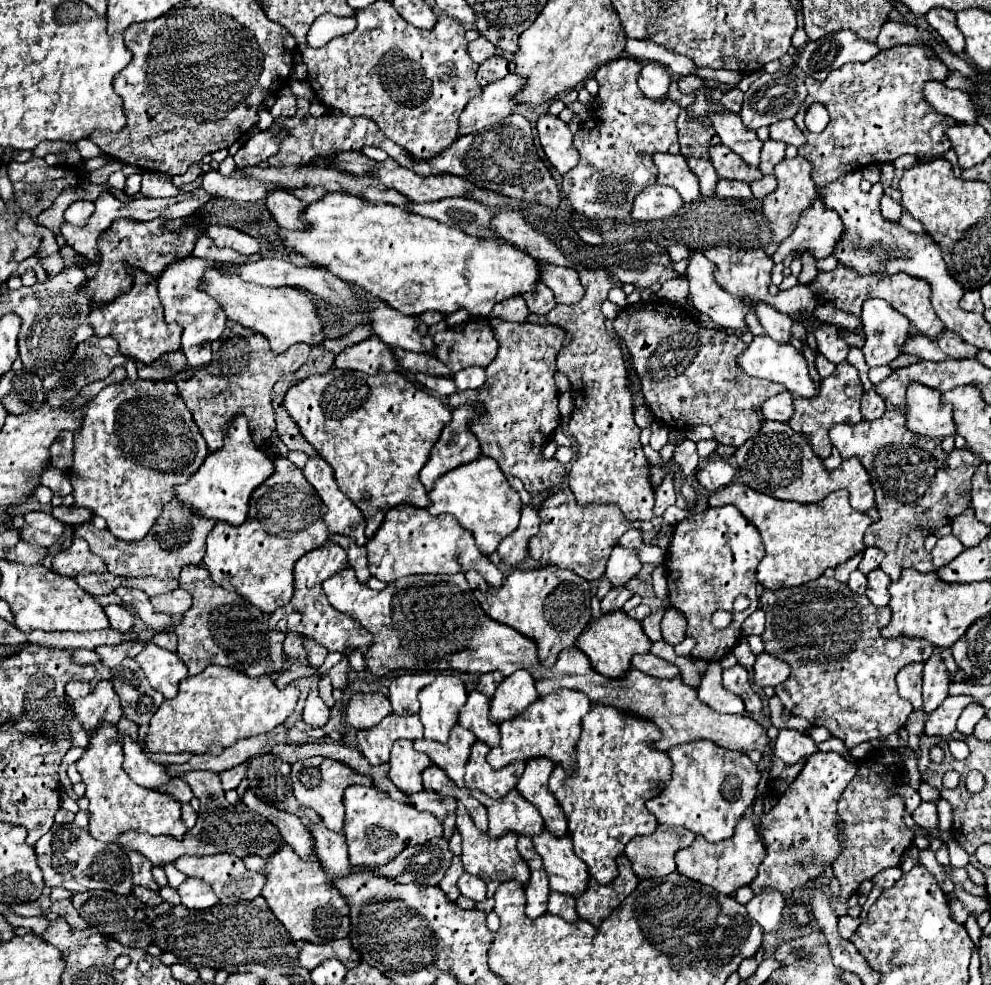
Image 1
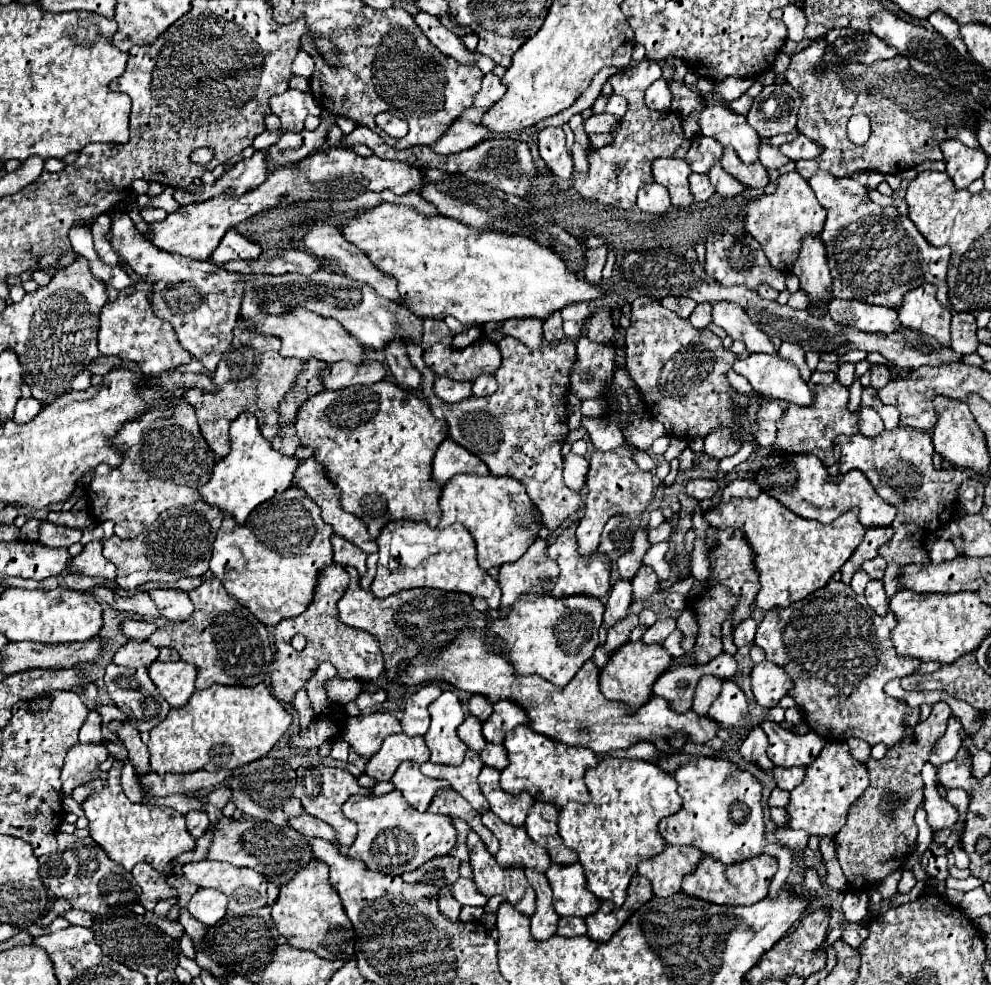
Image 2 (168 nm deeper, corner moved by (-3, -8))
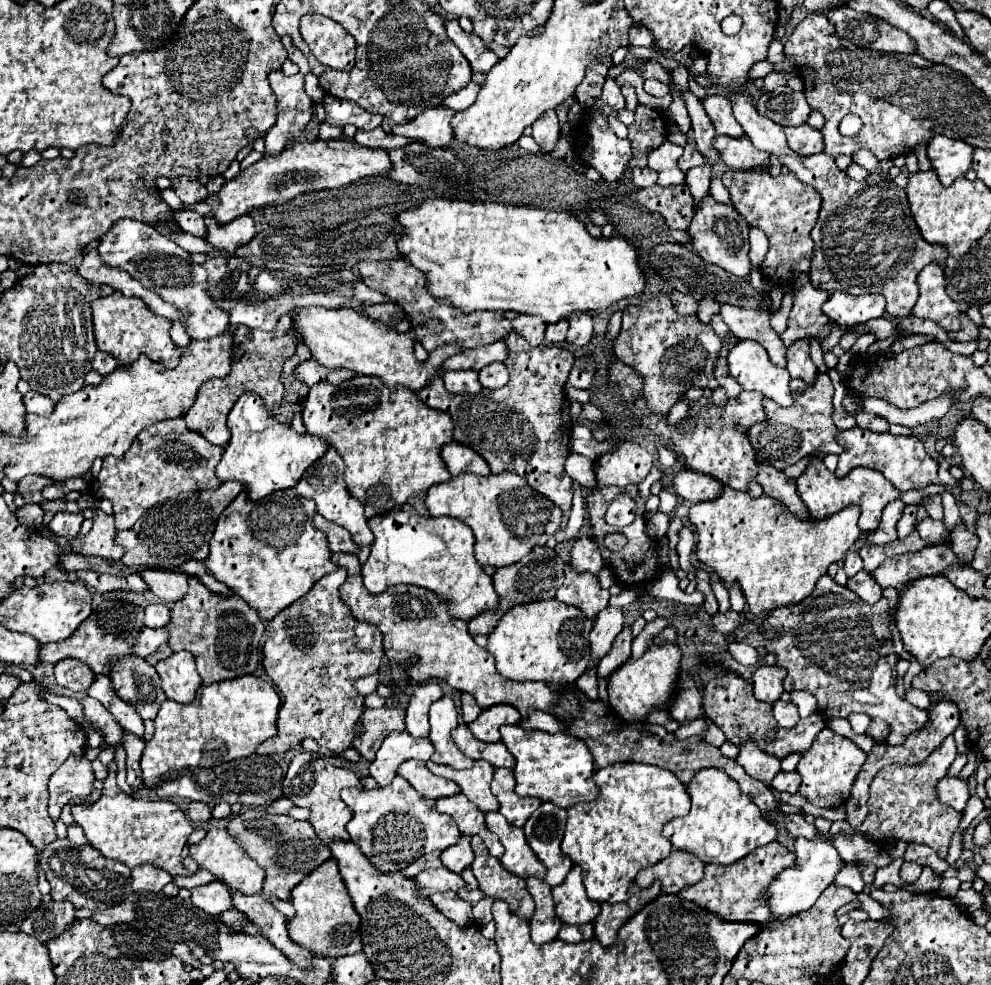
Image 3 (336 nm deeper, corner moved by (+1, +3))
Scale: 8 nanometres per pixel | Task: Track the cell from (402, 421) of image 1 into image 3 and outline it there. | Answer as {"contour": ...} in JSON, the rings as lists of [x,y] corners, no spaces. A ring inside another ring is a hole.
{"contour":[[[353,377],[341,385],[331,385],[325,381],[317,383],[309,389],[309,395],[303,403],[303,425],[307,427],[309,435],[325,439],[341,455],[347,467],[347,489],[359,503],[363,503],[367,519],[405,503],[409,503],[419,515],[429,517],[425,507],[427,489],[451,479],[439,455],[441,445],[453,439],[453,421],[449,413],[429,409],[415,393],[409,393],[409,389],[401,385],[397,385],[397,389],[389,389],[379,377]]]}

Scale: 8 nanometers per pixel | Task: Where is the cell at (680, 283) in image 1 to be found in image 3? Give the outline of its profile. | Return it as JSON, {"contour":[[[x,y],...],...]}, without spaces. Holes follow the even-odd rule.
{"contour":[[[671,291],[669,297],[671,297],[673,307],[675,307],[675,311],[679,315],[693,315],[693,313],[697,313],[697,301],[691,295],[685,295],[685,293],[679,293],[679,291]]]}

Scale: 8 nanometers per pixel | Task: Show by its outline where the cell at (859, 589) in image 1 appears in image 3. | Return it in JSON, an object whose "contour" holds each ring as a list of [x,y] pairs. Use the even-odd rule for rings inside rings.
{"contour":[[[849,551],[845,555],[845,561],[843,561],[843,567],[845,567],[845,573],[847,577],[855,577],[861,569],[863,569],[863,563],[861,563],[861,557],[857,551]]]}

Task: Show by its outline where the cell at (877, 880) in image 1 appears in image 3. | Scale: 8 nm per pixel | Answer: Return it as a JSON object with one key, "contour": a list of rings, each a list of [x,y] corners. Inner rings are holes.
{"contour":[[[905,861],[903,867],[901,867],[901,879],[905,883],[915,883],[921,875],[921,865],[919,863],[913,863],[913,861]]]}

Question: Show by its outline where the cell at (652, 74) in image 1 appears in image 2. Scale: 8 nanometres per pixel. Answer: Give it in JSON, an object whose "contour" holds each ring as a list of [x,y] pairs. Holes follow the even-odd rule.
{"contour":[[[661,78],[657,82],[653,82],[647,92],[645,92],[645,104],[651,110],[659,110],[665,112],[671,108],[671,90],[667,88],[667,82]]]}

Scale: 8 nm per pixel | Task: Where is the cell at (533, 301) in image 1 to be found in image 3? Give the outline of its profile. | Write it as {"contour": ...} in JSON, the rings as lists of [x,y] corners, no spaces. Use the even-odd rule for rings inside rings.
{"contour":[[[557,321],[557,325],[547,325],[545,341],[547,343],[561,343],[567,335],[567,321]]]}

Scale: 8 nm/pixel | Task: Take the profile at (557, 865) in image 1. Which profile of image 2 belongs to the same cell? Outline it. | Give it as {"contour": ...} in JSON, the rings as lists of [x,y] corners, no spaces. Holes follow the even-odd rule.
{"contour":[[[553,864],[547,878],[553,890],[553,908],[559,916],[587,918],[601,906],[601,902],[585,888],[581,864],[571,864],[569,868],[557,868]]]}

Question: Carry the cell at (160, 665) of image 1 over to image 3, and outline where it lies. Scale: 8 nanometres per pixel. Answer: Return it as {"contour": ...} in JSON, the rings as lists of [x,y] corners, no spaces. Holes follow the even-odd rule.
{"contour":[[[189,651],[173,653],[171,657],[159,661],[155,669],[161,677],[167,699],[173,699],[177,703],[191,703],[195,699],[201,677],[195,669],[195,657]]]}

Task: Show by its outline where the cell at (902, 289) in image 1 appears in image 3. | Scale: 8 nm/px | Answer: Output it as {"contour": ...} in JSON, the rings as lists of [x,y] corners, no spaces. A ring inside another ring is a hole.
{"contour":[[[929,263],[919,275],[919,299],[911,315],[919,319],[931,319],[945,331],[959,331],[959,311],[961,307],[947,295],[943,269],[937,263]]]}

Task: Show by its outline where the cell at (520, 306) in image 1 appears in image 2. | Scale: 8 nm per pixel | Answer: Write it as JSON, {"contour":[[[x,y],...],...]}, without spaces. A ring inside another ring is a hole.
{"contour":[[[507,320],[503,326],[487,324],[485,332],[505,332],[507,336],[517,338],[527,348],[537,350],[543,344],[543,322],[541,320]]]}

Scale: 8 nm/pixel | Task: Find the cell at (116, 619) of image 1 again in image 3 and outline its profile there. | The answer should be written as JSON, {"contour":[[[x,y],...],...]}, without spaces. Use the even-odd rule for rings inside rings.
{"contour":[[[151,603],[145,607],[145,625],[147,627],[163,627],[169,621],[169,607],[165,603]]]}

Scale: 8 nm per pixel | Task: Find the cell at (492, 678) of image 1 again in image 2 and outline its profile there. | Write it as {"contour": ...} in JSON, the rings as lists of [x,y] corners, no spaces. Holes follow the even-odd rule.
{"contour":[[[473,696],[469,700],[469,714],[475,716],[475,718],[479,718],[481,722],[485,722],[491,712],[493,712],[493,706],[485,700],[485,696]]]}

